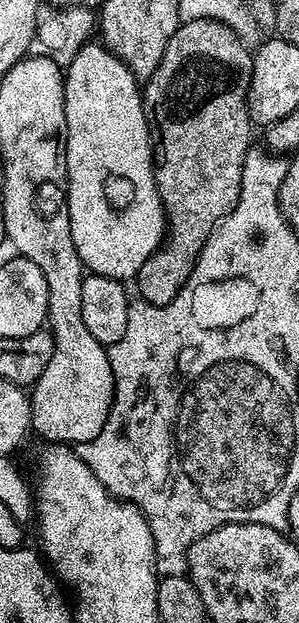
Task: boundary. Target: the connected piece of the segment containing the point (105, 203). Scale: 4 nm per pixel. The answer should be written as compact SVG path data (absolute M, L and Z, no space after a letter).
M88 42L66 65L63 93L67 127L67 205L73 246L88 273L120 282L130 281L159 249L167 231L167 216L155 185L153 130L147 125L140 81L106 46Z

